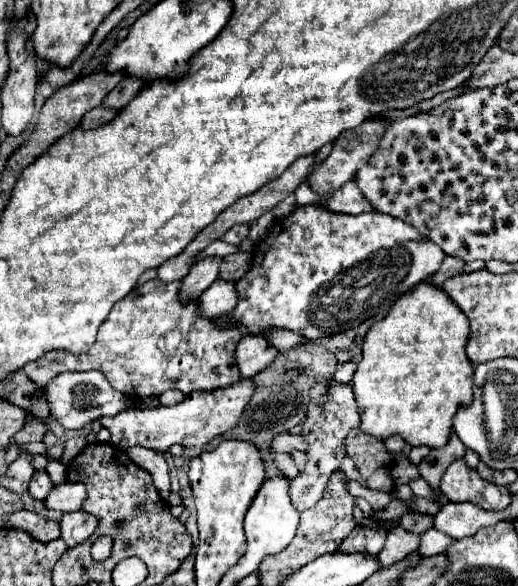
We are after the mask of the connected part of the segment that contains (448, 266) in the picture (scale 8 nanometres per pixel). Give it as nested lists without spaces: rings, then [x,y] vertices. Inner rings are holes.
[[[446,256],[446,260],[444,260],[442,268],[440,268],[432,278],[430,278],[430,282],[434,282],[434,284],[440,288],[448,278],[452,278],[452,276],[460,274],[460,272],[464,270],[464,266],[466,266],[466,262],[464,262],[464,260],[456,260],[454,256]]]

